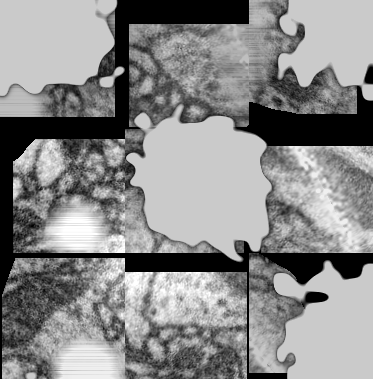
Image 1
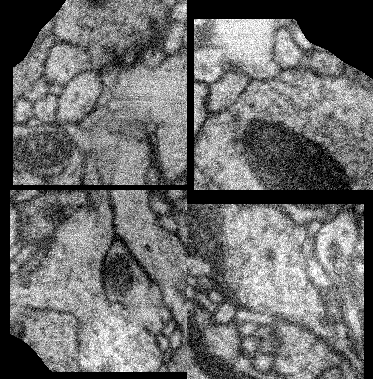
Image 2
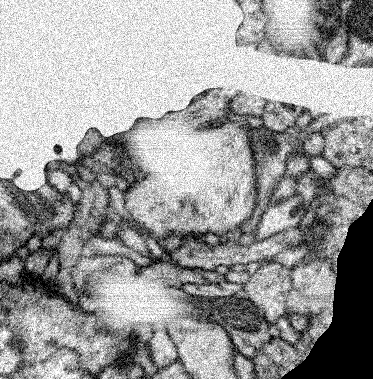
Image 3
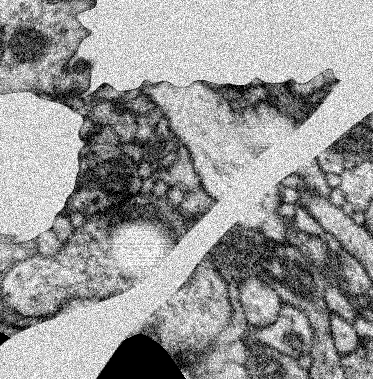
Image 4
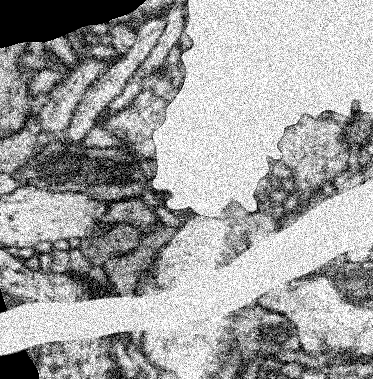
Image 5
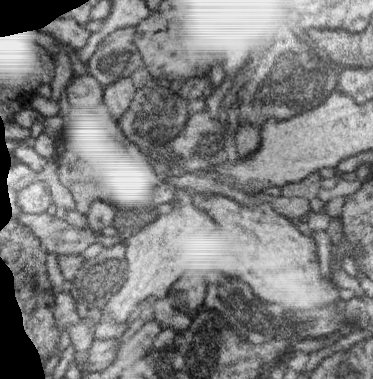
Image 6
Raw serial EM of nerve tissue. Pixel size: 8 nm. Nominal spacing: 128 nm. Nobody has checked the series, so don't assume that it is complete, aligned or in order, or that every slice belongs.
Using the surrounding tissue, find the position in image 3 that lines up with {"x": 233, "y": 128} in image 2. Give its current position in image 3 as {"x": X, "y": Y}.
{"x": 211, "y": 106}

